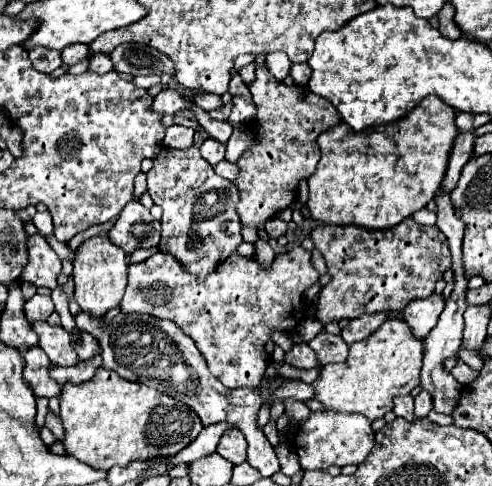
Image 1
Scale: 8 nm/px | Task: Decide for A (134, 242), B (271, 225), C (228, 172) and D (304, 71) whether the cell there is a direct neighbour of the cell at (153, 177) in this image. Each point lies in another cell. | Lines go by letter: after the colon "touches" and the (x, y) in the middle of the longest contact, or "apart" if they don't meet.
A: touches (160, 233)
B: apart
C: touches (220, 176)
D: apart

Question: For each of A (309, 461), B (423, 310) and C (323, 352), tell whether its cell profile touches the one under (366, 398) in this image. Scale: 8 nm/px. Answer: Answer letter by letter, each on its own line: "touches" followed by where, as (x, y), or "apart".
A: touches (350, 412)
B: touches (410, 328)
C: touches (339, 362)

